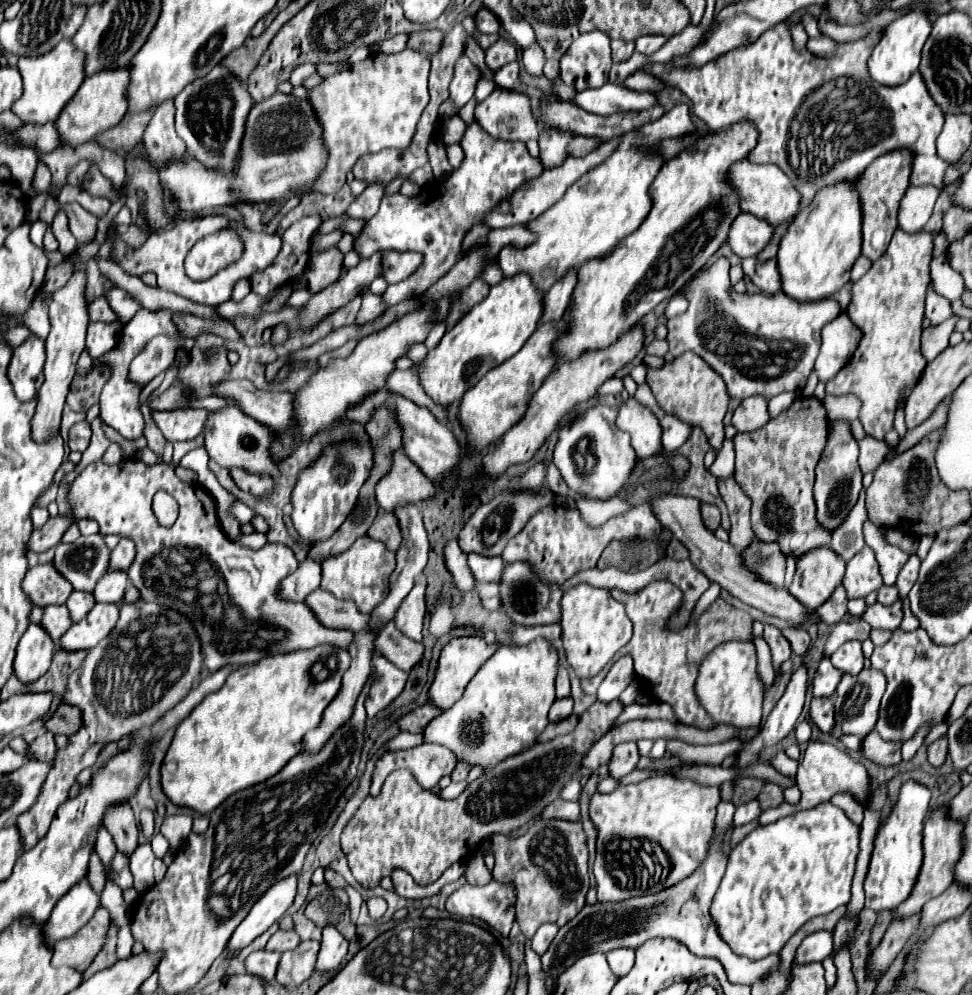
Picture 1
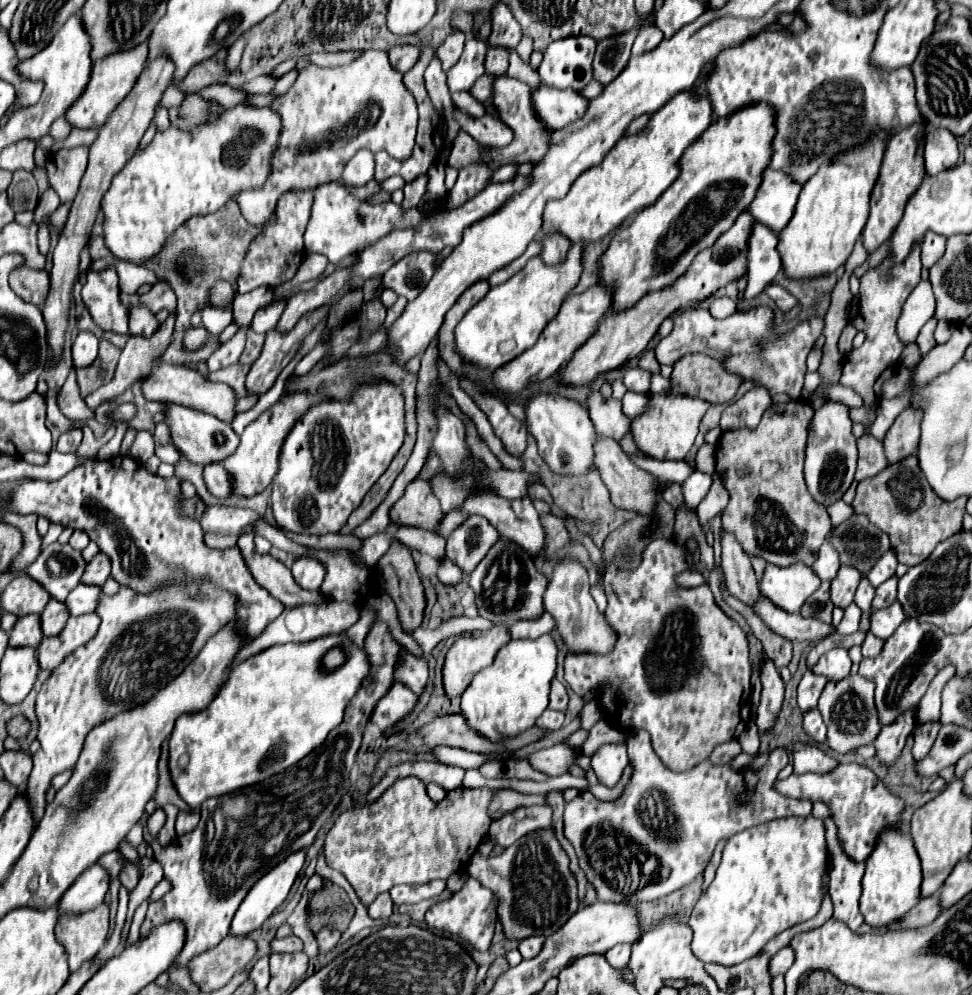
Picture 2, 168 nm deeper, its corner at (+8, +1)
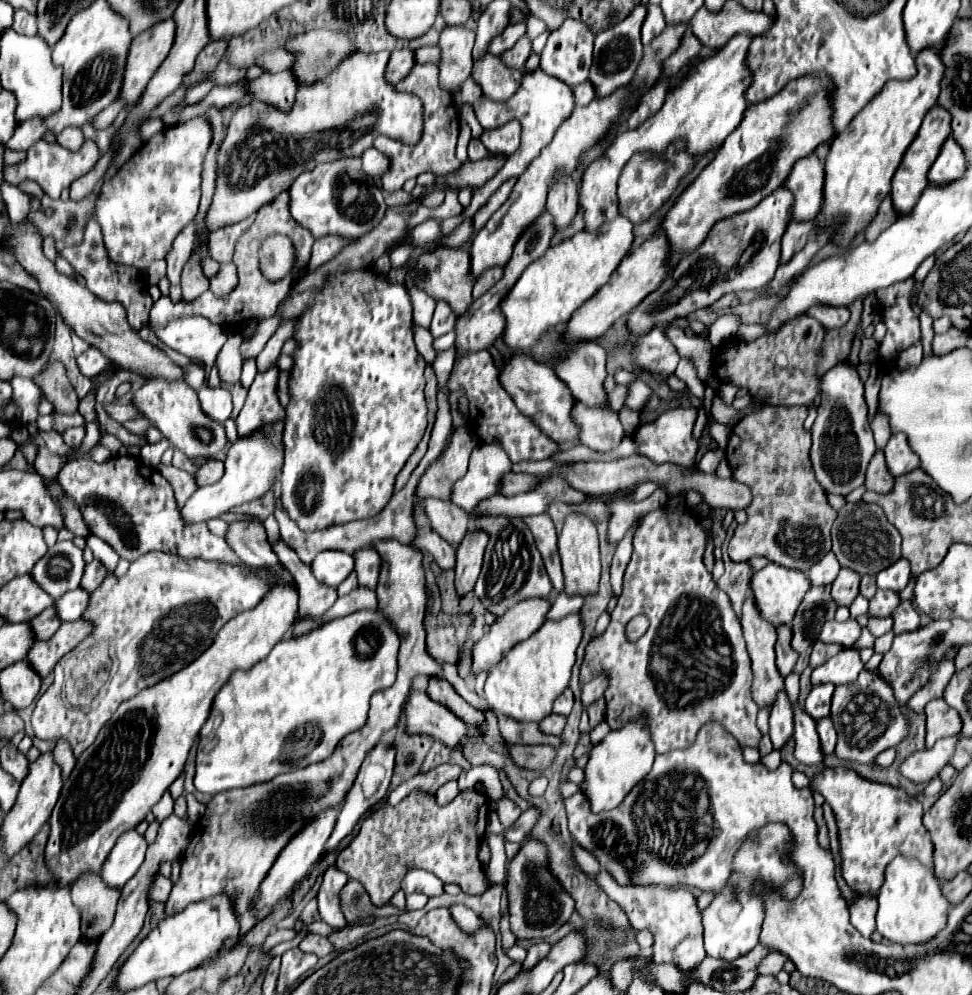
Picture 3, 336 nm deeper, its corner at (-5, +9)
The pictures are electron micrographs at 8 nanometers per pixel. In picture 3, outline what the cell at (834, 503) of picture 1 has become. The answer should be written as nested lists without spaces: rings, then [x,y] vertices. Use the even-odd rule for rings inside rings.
[[[839,362],[835,368],[827,370],[821,378],[821,402],[817,408],[817,418],[811,428],[811,464],[817,482],[825,492],[845,496],[865,482],[865,470],[875,454],[873,432],[869,428],[867,404],[863,398],[863,382],[857,370]]]

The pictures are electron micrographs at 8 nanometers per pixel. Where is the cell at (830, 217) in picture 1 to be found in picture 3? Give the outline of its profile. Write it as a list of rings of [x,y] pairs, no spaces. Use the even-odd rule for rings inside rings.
[[[925,48],[915,56],[917,74],[913,80],[901,82],[891,80],[881,88],[881,92],[853,118],[853,124],[835,136],[827,162],[825,162],[825,202],[823,212],[817,216],[819,228],[831,224],[835,216],[843,218],[841,228],[837,230],[835,240],[847,244],[863,230],[873,216],[881,200],[891,192],[891,178],[901,164],[901,158],[909,144],[915,140],[923,116],[937,104],[941,90],[941,76],[945,64],[941,60],[939,48]]]

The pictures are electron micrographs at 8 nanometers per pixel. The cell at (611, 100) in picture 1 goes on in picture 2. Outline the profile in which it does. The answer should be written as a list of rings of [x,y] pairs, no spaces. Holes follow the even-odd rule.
[[[546,84],[534,90],[532,102],[536,114],[546,122],[550,130],[560,130],[566,124],[572,124],[574,120],[584,116],[584,108],[588,108],[590,104],[588,98],[584,98],[580,92],[572,92],[572,88],[558,90],[548,88]]]

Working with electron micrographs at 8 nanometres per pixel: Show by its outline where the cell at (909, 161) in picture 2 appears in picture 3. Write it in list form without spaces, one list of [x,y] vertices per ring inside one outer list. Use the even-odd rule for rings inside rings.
[[[933,106],[927,112],[927,116],[925,116],[925,120],[923,120],[923,124],[919,128],[917,138],[907,148],[907,152],[903,156],[903,162],[899,164],[899,168],[897,168],[895,176],[893,176],[893,192],[891,192],[891,198],[893,198],[893,206],[895,206],[895,210],[899,214],[909,212],[913,208],[913,204],[917,204],[921,192],[927,186],[927,172],[929,172],[931,164],[935,162],[935,158],[939,156],[943,142],[949,136],[951,136],[951,116],[949,116],[949,112],[945,112],[945,108],[941,108],[941,106]]]

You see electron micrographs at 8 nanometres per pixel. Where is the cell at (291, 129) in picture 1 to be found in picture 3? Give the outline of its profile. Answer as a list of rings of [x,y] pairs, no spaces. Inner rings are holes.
[[[203,116],[181,122],[173,128],[167,128],[147,140],[129,162],[123,164],[123,170],[113,176],[113,180],[105,180],[95,202],[95,218],[101,224],[105,250],[109,252],[109,260],[117,264],[129,264],[133,268],[145,270],[151,262],[161,260],[175,240],[175,236],[195,218],[201,198],[201,164],[211,144],[211,128]]]

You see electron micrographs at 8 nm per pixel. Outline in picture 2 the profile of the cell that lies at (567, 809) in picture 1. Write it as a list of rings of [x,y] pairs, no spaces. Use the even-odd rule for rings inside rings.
[[[548,804],[522,806],[514,812],[504,814],[496,822],[492,822],[488,840],[496,842],[502,848],[508,848],[524,834],[540,830],[540,828],[550,828],[550,824],[552,824],[552,808]]]

